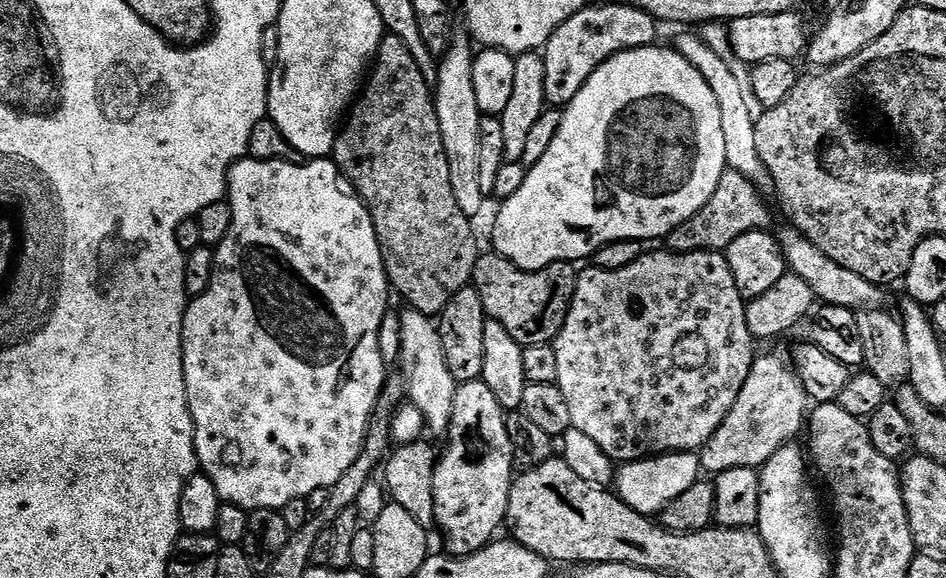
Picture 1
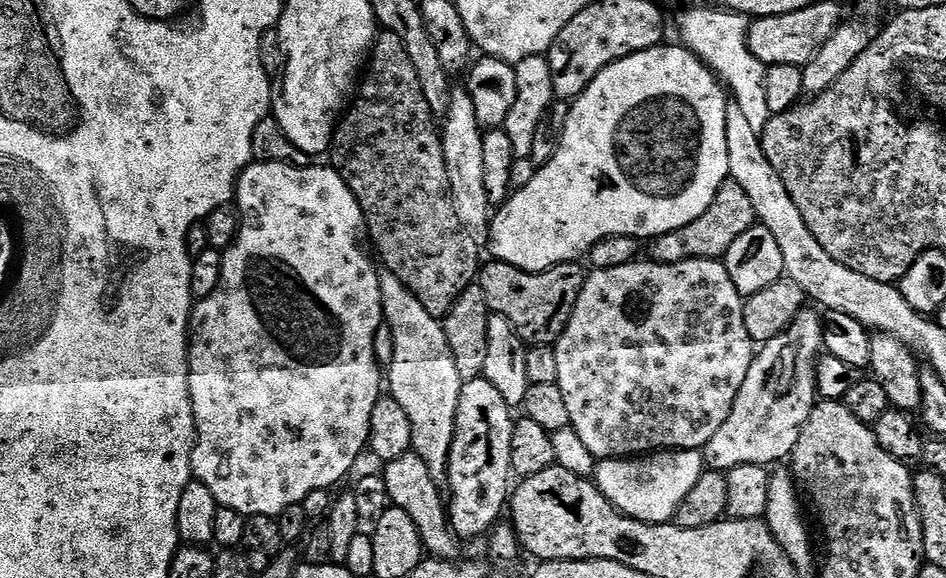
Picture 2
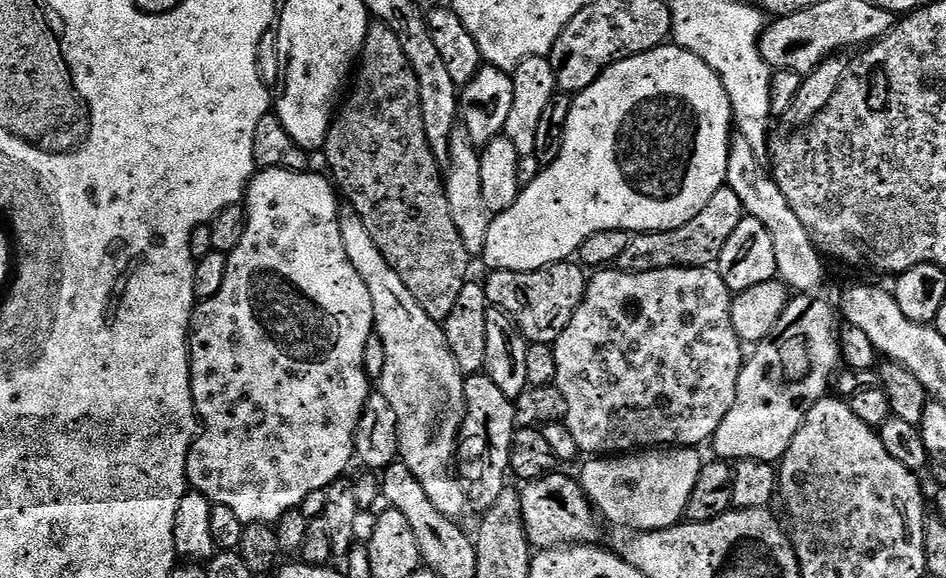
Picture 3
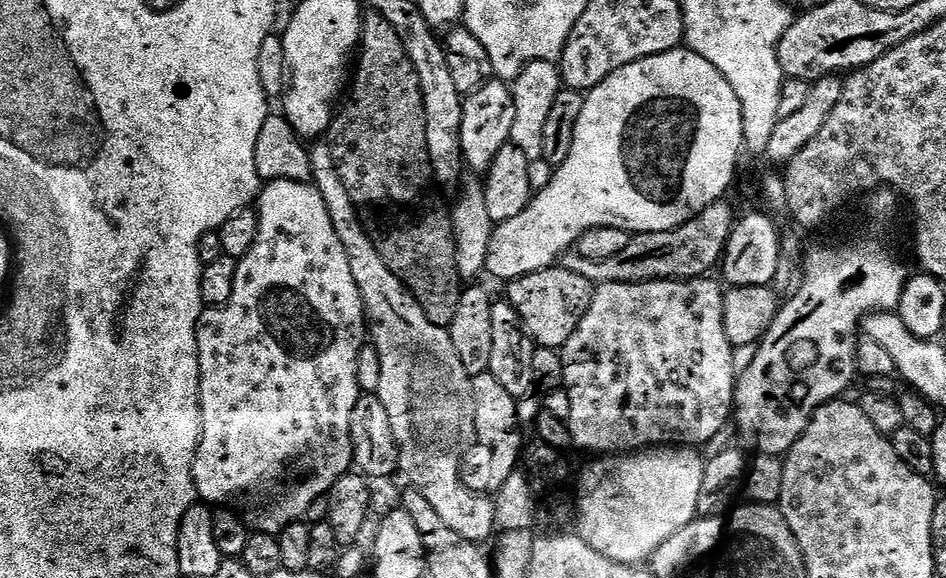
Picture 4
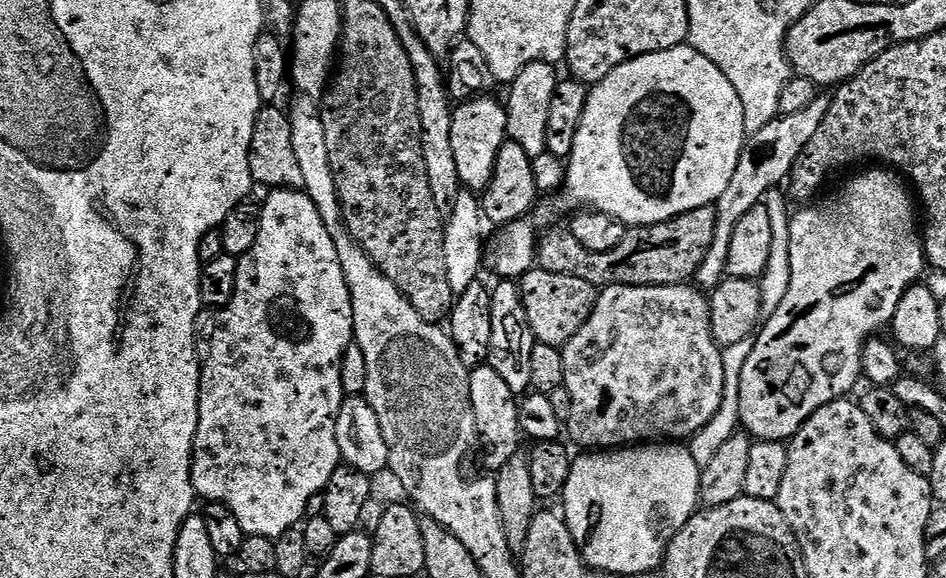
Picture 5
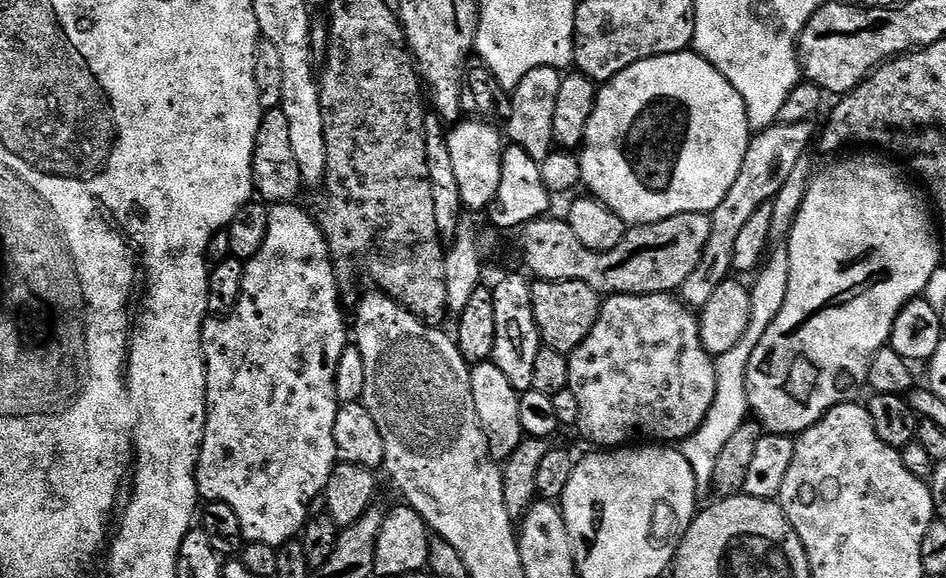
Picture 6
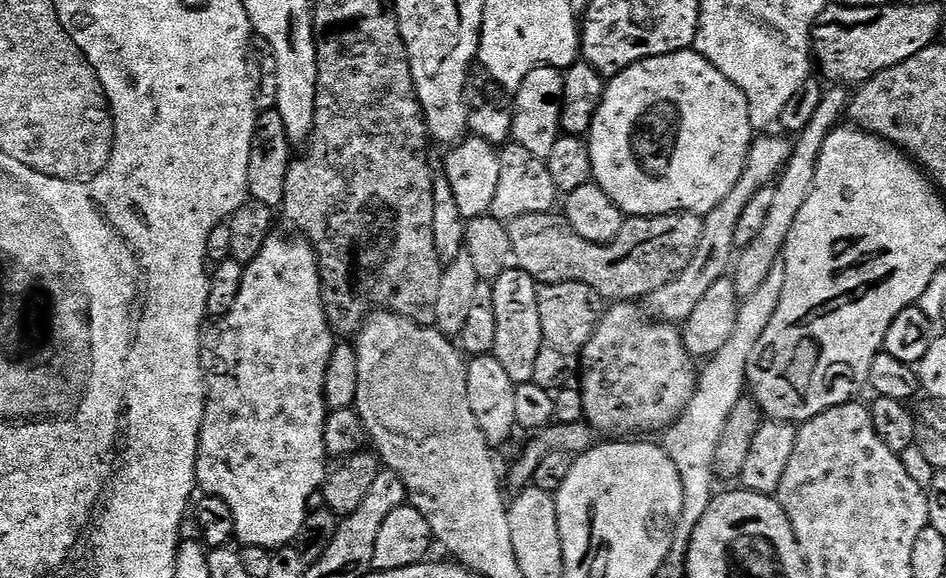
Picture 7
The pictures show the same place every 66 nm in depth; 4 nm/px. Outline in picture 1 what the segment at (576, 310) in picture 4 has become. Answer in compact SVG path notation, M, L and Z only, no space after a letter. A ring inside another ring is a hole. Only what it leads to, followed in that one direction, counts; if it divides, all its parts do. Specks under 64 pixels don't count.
M481 255L472 271L472 284L482 298L488 319L506 326L506 334L522 346L552 344L562 330L572 295L576 289L578 268L575 263L563 260L542 270L527 272L514 266L504 256Z

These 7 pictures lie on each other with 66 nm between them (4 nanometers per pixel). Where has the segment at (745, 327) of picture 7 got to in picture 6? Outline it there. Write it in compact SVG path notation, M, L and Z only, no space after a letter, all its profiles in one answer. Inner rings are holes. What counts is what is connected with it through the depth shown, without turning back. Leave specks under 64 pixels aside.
M785 243L771 249L769 256L765 259L763 266L757 273L755 284L751 285L751 316L750 324L747 326L746 334L738 345L726 354L715 357L715 400L707 412L699 430L685 439L680 446L687 462L691 464L694 472L697 493L704 494L711 489L715 463L719 453L726 446L727 439L738 430L748 419L750 409L748 407L748 395L745 388L745 371L748 369L750 355L757 349L758 342L762 340L766 330L778 316L782 305L786 300L786 291L790 280L789 250Z

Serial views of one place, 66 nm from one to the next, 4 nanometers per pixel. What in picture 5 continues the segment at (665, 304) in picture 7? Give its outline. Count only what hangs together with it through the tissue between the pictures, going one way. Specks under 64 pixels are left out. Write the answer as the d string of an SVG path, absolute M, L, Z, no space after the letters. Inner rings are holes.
M824 94L817 95L806 110L793 116L777 116L770 122L770 126L762 126L756 136L748 136L742 154L738 158L738 170L734 170L734 178L730 178L730 186L722 198L715 202L716 209L716 233L714 242L710 244L710 250L706 252L706 258L702 258L702 266L698 266L694 280L701 289L711 290L717 288L728 276L726 258L730 258L730 238L734 238L734 226L743 218L749 210L761 207L764 195L768 190L780 188L792 175L794 162L804 154L810 138L814 138L818 126L822 126L822 118L826 118L830 100Z

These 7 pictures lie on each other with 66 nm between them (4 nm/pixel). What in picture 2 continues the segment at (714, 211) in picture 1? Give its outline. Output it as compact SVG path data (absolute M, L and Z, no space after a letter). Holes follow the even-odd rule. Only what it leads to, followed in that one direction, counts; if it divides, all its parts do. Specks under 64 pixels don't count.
M729 178L724 181L724 185L720 187L710 206L710 210L706 210L706 214L702 214L702 218L694 218L694 222L690 222L690 226L670 230L670 234L652 237L646 252L654 262L659 264L686 262L694 258L719 260L727 254L734 238L738 238L738 234L751 228L753 223L752 207L748 205L746 190L742 190L742 186L738 186L738 182Z

